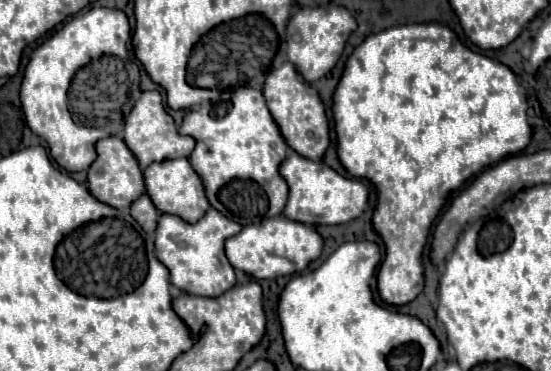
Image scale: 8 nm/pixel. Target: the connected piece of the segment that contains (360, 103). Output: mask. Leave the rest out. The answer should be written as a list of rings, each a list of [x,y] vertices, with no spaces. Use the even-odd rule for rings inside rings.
[[[408,23],[408,25],[390,27],[386,31],[370,35],[366,41],[362,41],[354,49],[354,53],[350,55],[350,59],[346,63],[344,75],[336,87],[332,111],[334,111],[334,121],[336,121],[336,133],[338,133],[338,157],[340,157],[342,165],[346,167],[346,171],[350,175],[368,179],[378,187],[378,205],[376,205],[372,223],[386,243],[386,259],[378,271],[378,293],[390,305],[404,305],[404,303],[412,301],[416,295],[420,295],[424,289],[424,261],[422,261],[424,247],[426,247],[434,217],[438,217],[444,203],[452,197],[452,191],[458,191],[468,179],[472,179],[486,167],[498,163],[504,157],[516,155],[528,147],[530,137],[532,137],[532,125],[528,123],[528,113],[526,113],[528,111],[526,89],[522,89],[516,73],[510,67],[506,67],[500,61],[494,61],[482,53],[470,51],[450,27],[446,27],[442,23]]]

